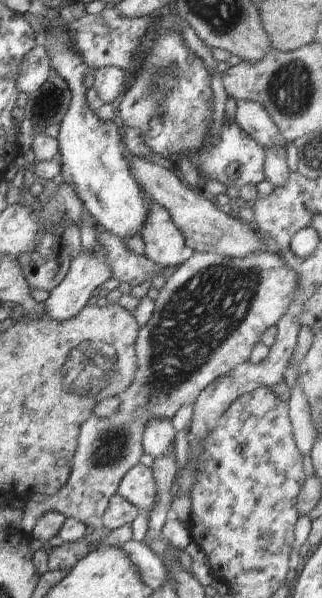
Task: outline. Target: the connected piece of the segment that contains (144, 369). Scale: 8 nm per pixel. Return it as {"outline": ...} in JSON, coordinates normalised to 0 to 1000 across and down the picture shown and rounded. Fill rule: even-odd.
{"outline":[[[848,416],[817,423],[789,421],[758,433],[606,420],[578,438],[556,443],[491,485],[494,495],[478,503],[469,533],[432,550],[419,574],[419,632],[370,664],[363,689],[335,701],[289,696],[252,709],[211,804],[165,829],[118,838],[118,831],[102,828],[78,839],[56,886],[99,890],[124,865],[152,855],[189,858],[208,868],[220,865],[264,878],[280,876],[289,866],[314,866],[332,853],[335,836],[363,824],[388,791],[435,774],[447,758],[441,729],[460,702],[469,697],[519,697],[531,702],[565,679],[599,677],[618,657],[661,635],[773,604],[789,579],[814,569],[814,559],[891,525],[932,483],[929,463],[922,453]]]}

